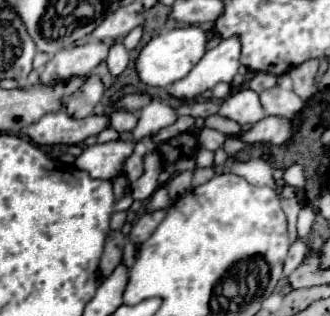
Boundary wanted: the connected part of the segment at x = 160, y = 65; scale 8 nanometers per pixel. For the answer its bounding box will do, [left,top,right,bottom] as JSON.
[137,25,207,87]

